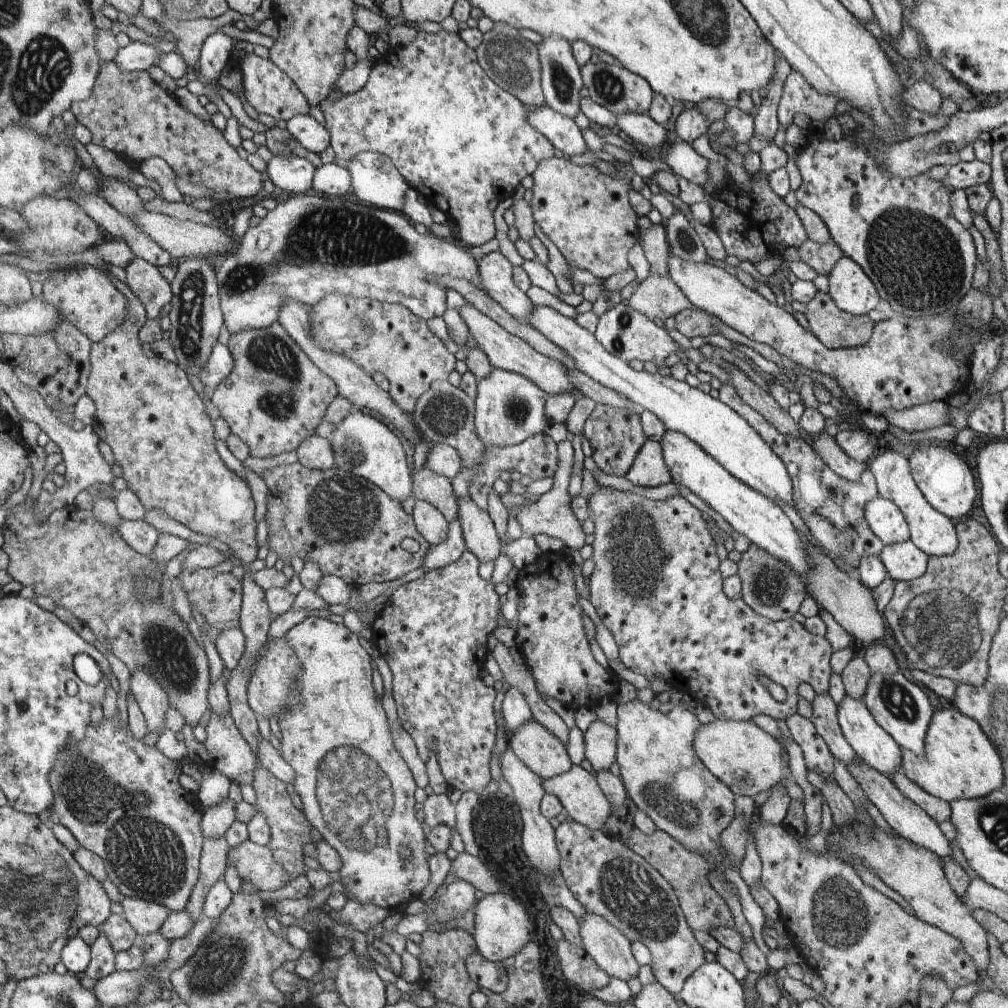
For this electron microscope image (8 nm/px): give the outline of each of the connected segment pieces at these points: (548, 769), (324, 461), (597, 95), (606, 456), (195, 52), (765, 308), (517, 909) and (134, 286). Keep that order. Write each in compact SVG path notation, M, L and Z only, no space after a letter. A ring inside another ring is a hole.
M533 718L510 733L507 741L514 754L542 780L568 772L574 765L566 745Z
M316 435L309 436L304 443L295 450L297 460L306 468L315 468L321 471L336 466L336 456L330 439L323 439Z
M588 61L582 67L582 76L585 76L585 83L592 100L616 116L625 114L625 112L647 114L655 95L653 88L650 88L649 81L644 80L640 75L634 74L627 68L618 66L618 64L609 64L604 61L591 63Z
M598 405L585 422L582 433L590 443L591 456L599 468L610 476L625 476L647 441L642 431L640 413L610 405Z
M230 10L226 16L214 19L192 17L187 21L177 21L164 16L156 21L162 30L172 31L176 36L175 51L178 53L187 66L187 75L194 78L198 75L198 62L201 55L201 48L204 41L210 35L217 33L222 27L232 24L234 20L243 20L248 31L256 30L262 22L258 23L252 15L243 14Z
M669 251L667 256L667 265L672 280L694 307L718 317L720 321L738 330L746 338L772 346L800 367L833 376L843 391L857 404L860 414L871 412L874 416L883 416L883 412L889 408L899 411L932 401L946 401L957 392L965 392L968 384L971 383L970 358L972 358L974 340L953 327L954 316L950 320L939 320L936 317L931 321L923 321L896 314L889 320L875 323L871 338L866 344L859 347L829 349L816 338L813 332L805 330L791 312L764 300L760 294L756 294L756 291L748 290L736 278L736 274L730 276L728 270L722 270L722 267L708 264L706 261L703 263L683 261L672 251ZM958 348L965 352L960 359L955 354Z
M488 892L481 901L476 902L475 916L476 927L472 930L472 935L477 944L476 950L480 951L486 960L504 962L531 941L534 919L530 917L522 901L512 894Z
M140 257L129 260L125 266L127 283L145 306L148 319L156 319L162 306L171 302L171 284L166 282L159 267Z

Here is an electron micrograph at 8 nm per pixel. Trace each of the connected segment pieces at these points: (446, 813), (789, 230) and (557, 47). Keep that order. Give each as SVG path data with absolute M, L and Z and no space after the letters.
M447 793L428 795L422 803L421 821L426 822L430 828L446 825L448 828L457 823L457 812Z
M760 169L751 176L750 186L738 184L736 187L736 190L714 188L710 182L702 186L711 198L710 225L720 237L727 254L751 266L777 255L778 244L799 249L808 240L808 233L798 213L773 191L769 176L764 171Z
M552 35L544 37L537 45L542 63L542 88L544 89L545 103L555 111L574 119L581 107L578 90L582 88L582 78L580 78L580 68L578 68L577 59L573 55L571 43L561 36Z

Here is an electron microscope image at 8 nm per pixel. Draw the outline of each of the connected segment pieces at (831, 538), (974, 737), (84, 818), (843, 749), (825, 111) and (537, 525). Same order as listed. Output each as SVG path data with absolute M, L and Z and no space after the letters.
M723 384L719 389L719 399L741 414L770 444L784 462L793 484L793 504L810 530L822 552L833 560L842 559L848 566L858 568L865 557L879 557L883 542L872 532L865 519L865 504L879 495L874 473L867 468L856 482L850 482L830 470L815 450L802 437L788 438L782 434L762 413L756 412L736 389Z
M953 705L934 711L924 748L924 756L901 748L900 771L928 794L951 803L960 799L982 798L1003 789L1004 771L999 752L979 724Z
M118 714L114 719L103 717L97 723L89 724L88 735L84 740L78 741L73 746L70 755L64 755L57 760L52 772L50 772L49 781L55 794L52 810L56 814L57 819L76 837L80 847L84 847L97 853L98 856L105 860L105 869L108 873L107 878L116 884L116 888L125 897L136 897L139 899L158 901L160 904L165 904L172 912L184 911L190 898L192 888L198 880L198 862L200 862L200 852L202 850L202 833L200 832L200 818L202 812L196 808L195 796L192 796L186 788L182 788L182 784L178 782L180 774L178 768L172 764L172 759L162 754L156 745L149 746L144 743L141 738L136 738L127 725L123 725Z
M829 691L816 693L813 701L813 717L810 719L816 727L817 733L824 739L830 752L841 760L848 768L857 763L857 754L848 744L838 724L837 704Z
M792 71L786 79L777 115L784 127L792 124L794 114L806 114L811 120L826 121L836 110L839 98L818 92L807 83L803 74Z
M567 438L565 441L557 444L558 466L552 474L556 479L553 487L544 493L534 504L526 506L518 512L518 520L524 532L524 536L536 536L537 534L547 534L562 539L565 546L569 549L579 550L585 545L585 534L582 531L582 519L575 517L570 507L570 494L568 493L568 483L572 476L572 464L574 462L574 447L572 440Z

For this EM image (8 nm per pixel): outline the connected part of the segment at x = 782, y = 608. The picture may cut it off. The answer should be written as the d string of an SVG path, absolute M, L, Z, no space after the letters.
M750 543L748 550L737 562L737 574L741 580L741 598L754 609L773 621L792 619L800 604L809 596L801 576L786 561L771 555L766 549Z

